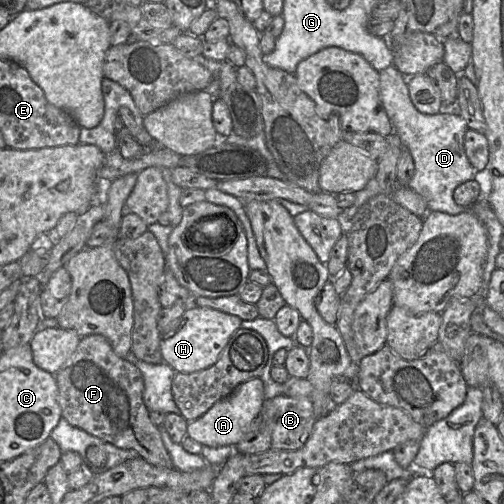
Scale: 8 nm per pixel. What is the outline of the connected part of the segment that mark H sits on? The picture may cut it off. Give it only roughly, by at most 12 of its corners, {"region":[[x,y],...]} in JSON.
{"region":[[189,306],[161,332],[176,373],[214,365],[238,316]]}

